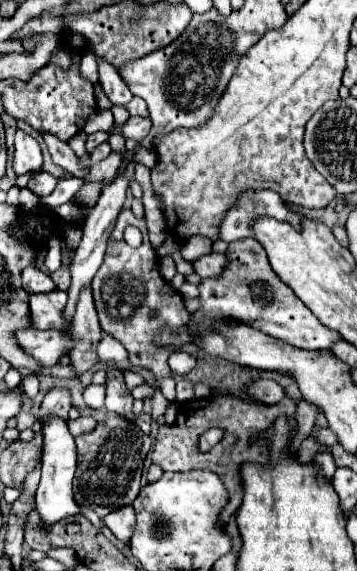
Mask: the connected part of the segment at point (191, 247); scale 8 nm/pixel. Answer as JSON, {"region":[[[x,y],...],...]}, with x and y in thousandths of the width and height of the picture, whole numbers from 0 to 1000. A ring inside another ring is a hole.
{"region":[[[543,415],[543,419],[527,419],[510,433],[504,433],[504,443],[521,457],[538,457],[543,450],[555,454],[560,447],[571,443],[588,443],[588,429],[594,422],[588,419],[571,419],[571,415]]]}

